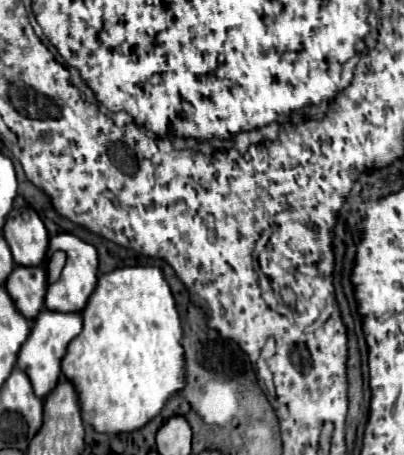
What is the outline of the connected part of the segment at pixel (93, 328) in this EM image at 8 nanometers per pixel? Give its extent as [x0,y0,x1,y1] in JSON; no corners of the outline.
[61,266,185,432]

